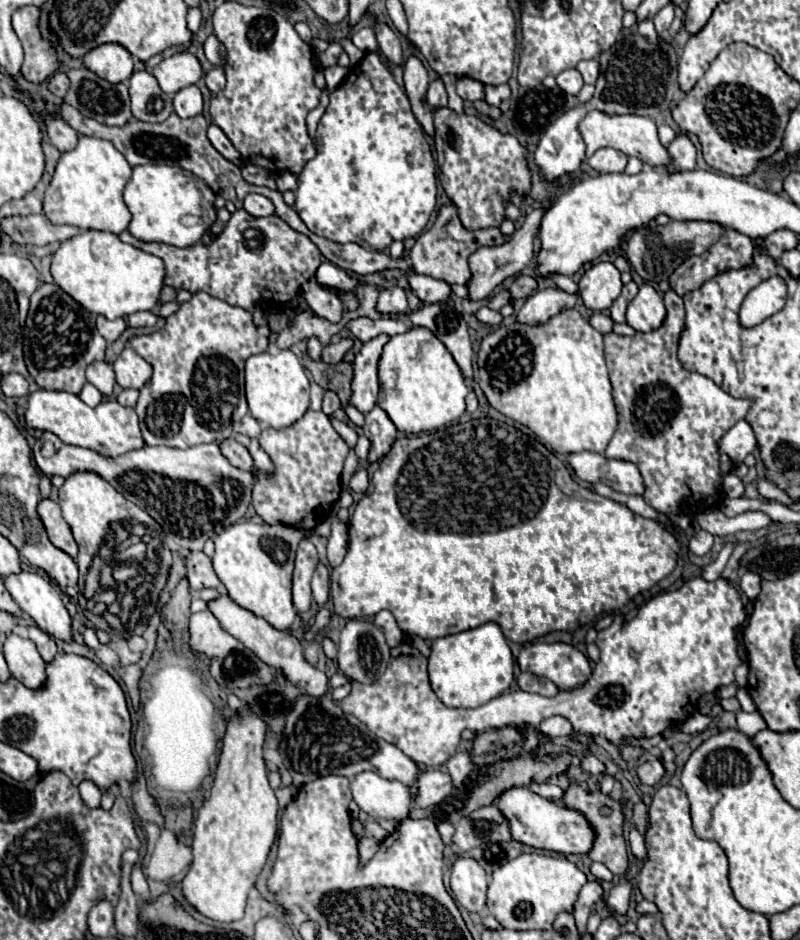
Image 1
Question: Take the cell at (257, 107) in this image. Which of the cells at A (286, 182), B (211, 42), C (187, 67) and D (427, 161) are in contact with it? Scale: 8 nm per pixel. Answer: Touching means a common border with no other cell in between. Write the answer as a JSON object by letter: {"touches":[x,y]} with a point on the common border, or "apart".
{"A":{"touches":[287,171]},"B":{"touches":[221,43]},"C":"apart","D":{"touches":[309,160]}}

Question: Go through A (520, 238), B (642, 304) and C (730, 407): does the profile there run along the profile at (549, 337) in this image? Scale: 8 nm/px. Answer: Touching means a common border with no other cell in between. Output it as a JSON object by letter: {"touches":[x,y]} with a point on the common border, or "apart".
{"A":"apart","B":"apart","C":{"touches":[612,392]}}

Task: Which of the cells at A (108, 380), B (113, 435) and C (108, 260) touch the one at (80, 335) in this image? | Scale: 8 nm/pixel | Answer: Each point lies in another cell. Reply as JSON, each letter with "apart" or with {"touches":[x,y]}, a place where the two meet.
{"A":{"touches":[88,365]},"B":{"touches":[60,390]},"C":{"touches":[74,299]}}

